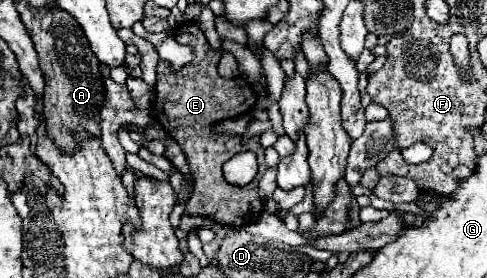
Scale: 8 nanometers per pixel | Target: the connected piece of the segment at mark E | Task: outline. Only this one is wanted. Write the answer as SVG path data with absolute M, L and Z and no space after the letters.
M185 21L181 29L175 31L175 39L181 45L189 45L193 49L193 61L183 65L179 71L171 69L171 63L159 61L157 65L157 99L155 99L155 117L163 125L163 129L181 145L187 165L193 173L193 195L185 207L187 215L201 215L209 217L215 223L229 225L229 227L243 227L251 219L259 217L263 211L263 201L257 193L257 179L251 181L245 187L231 185L223 177L223 163L233 157L239 151L255 151L259 159L259 175L261 177L267 169L265 163L265 149L259 143L259 137L251 139L249 143L241 143L239 135L217 135L209 131L209 125L227 119L237 117L239 113L251 111L251 107L257 101L255 91L245 79L223 79L217 73L217 63L221 59L219 53L209 49L205 35L197 27L197 23Z

